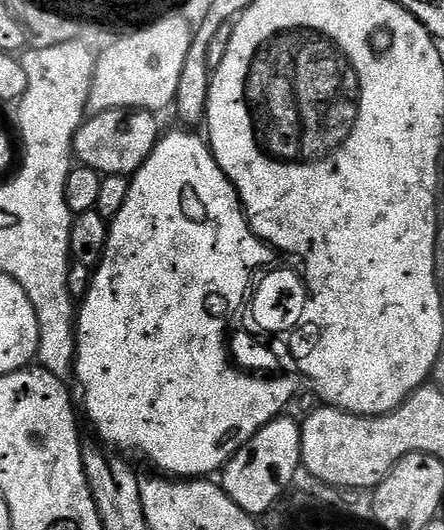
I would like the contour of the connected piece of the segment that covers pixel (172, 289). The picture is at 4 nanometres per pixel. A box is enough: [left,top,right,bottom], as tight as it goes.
[72,128,299,479]

